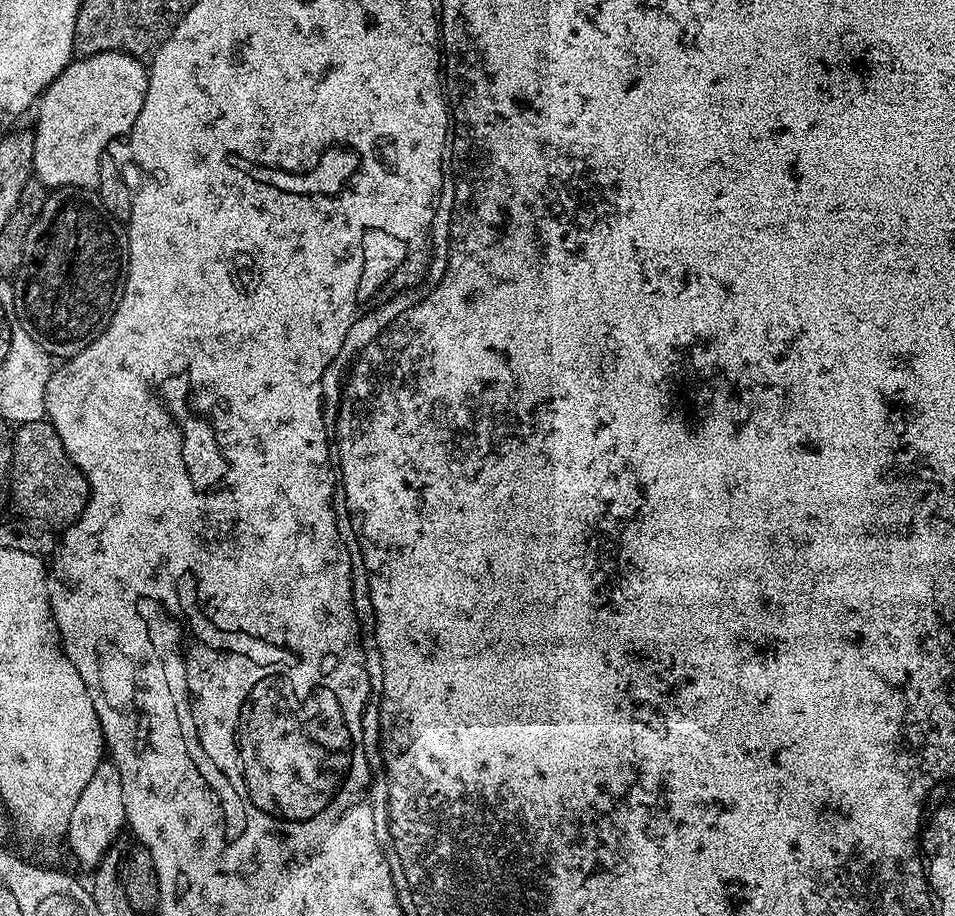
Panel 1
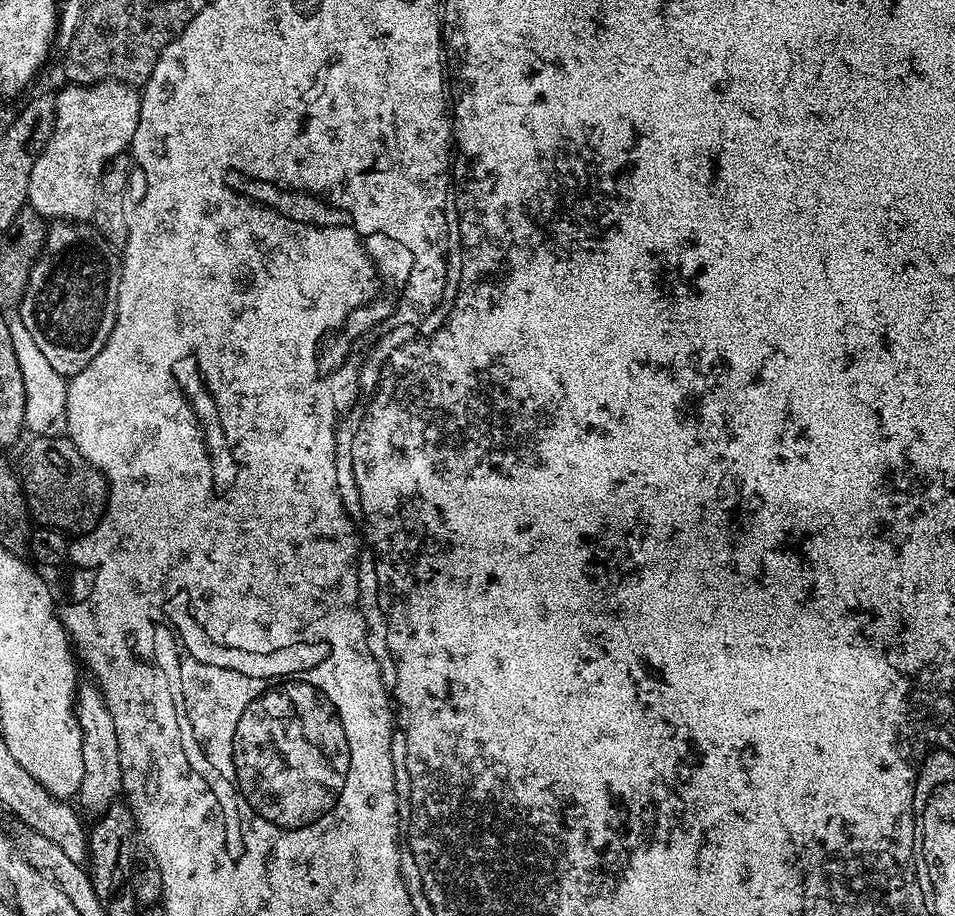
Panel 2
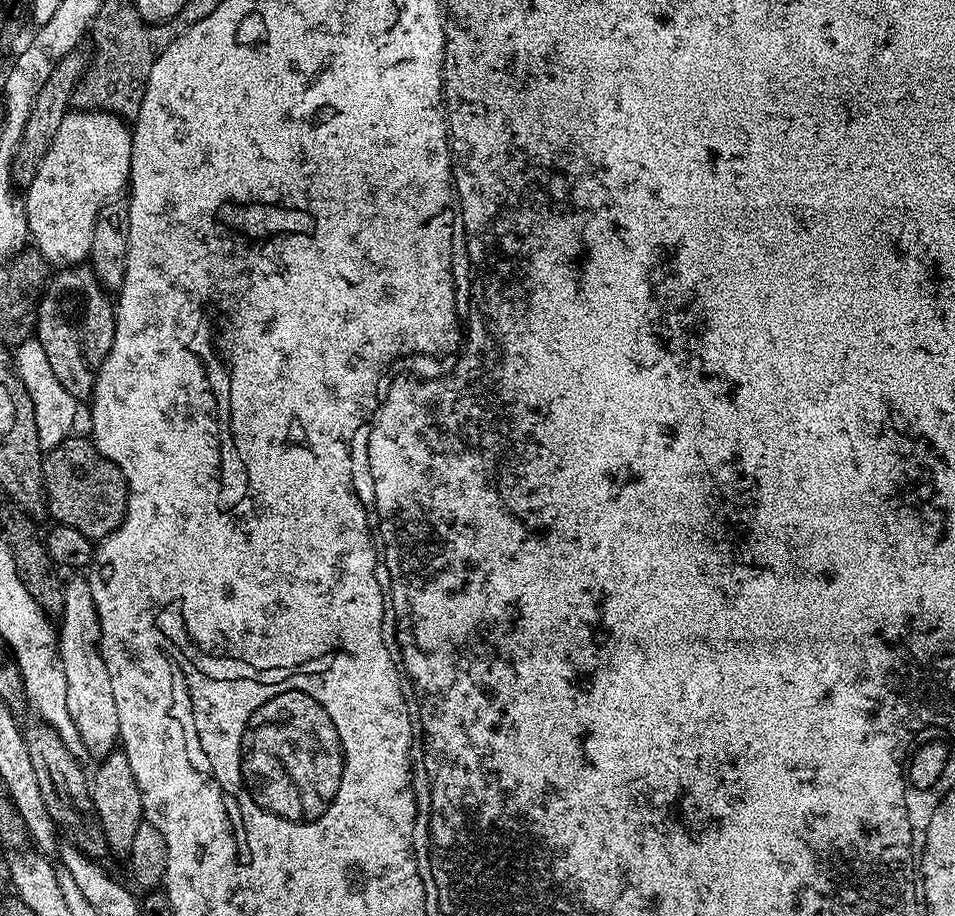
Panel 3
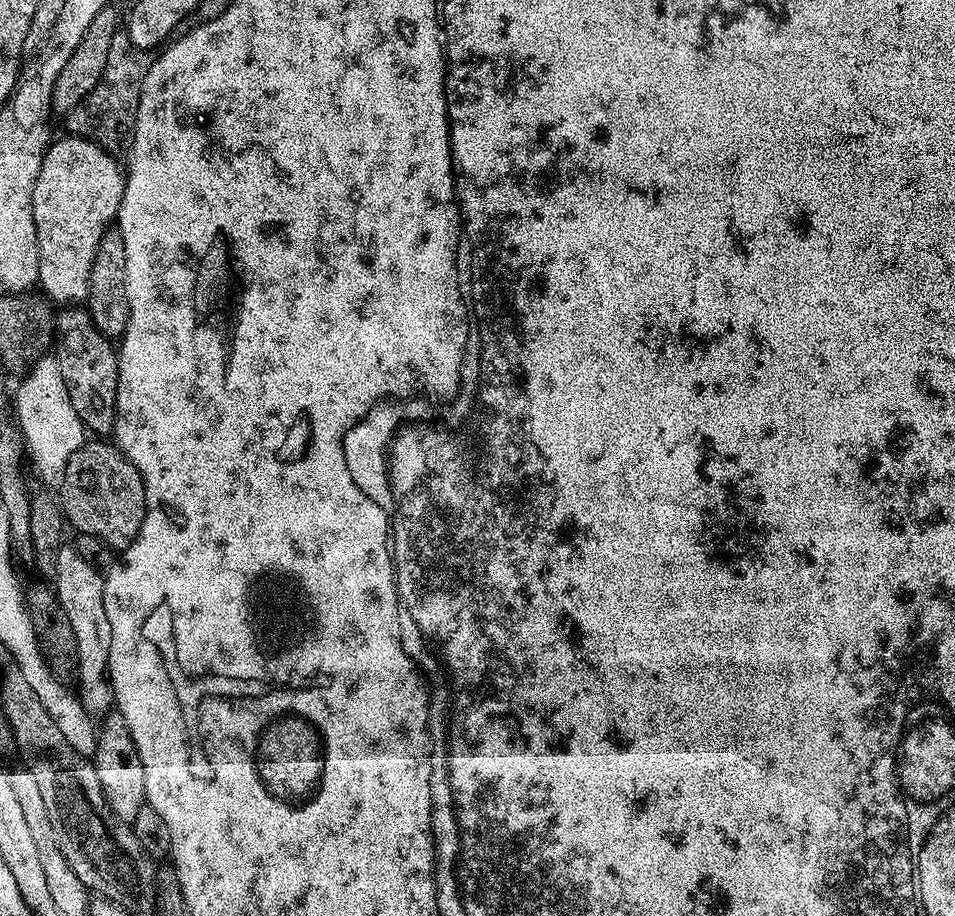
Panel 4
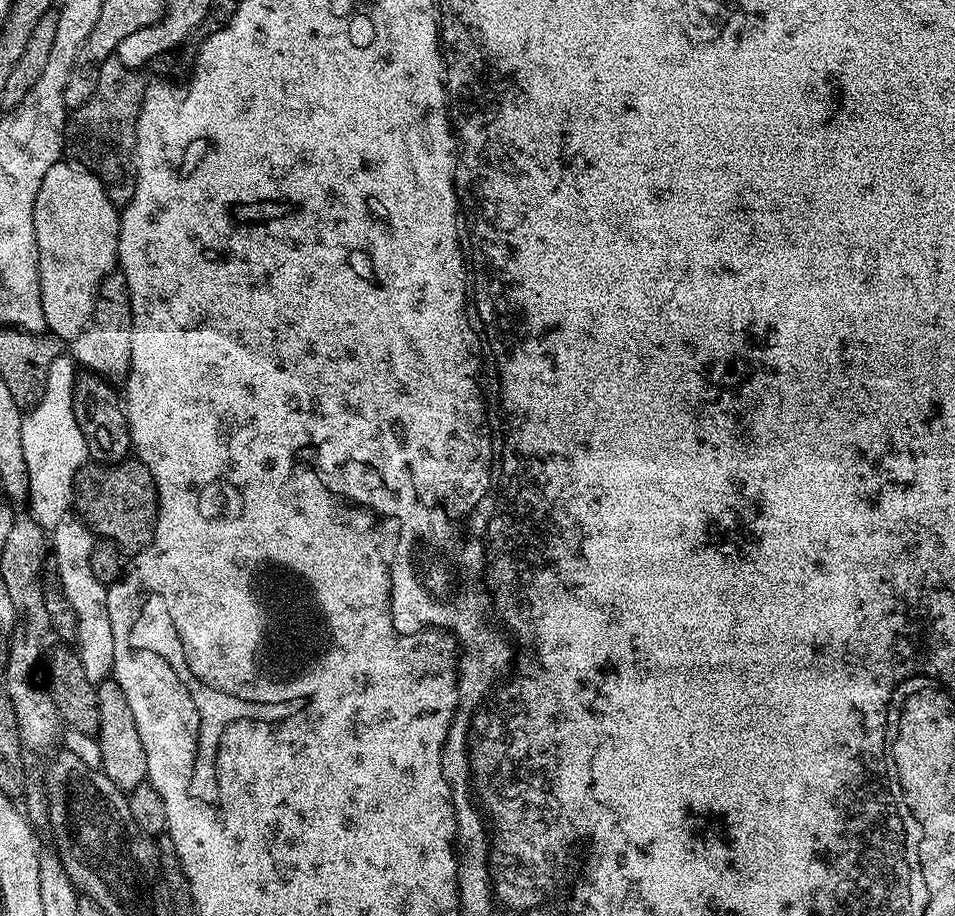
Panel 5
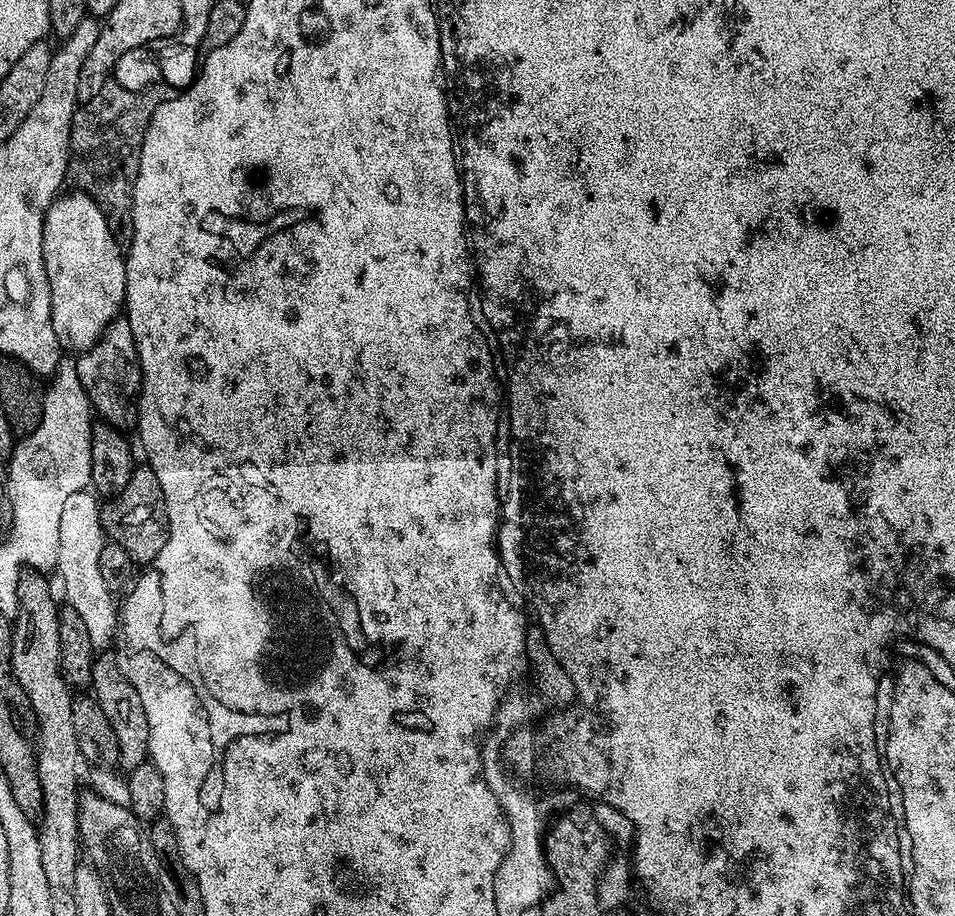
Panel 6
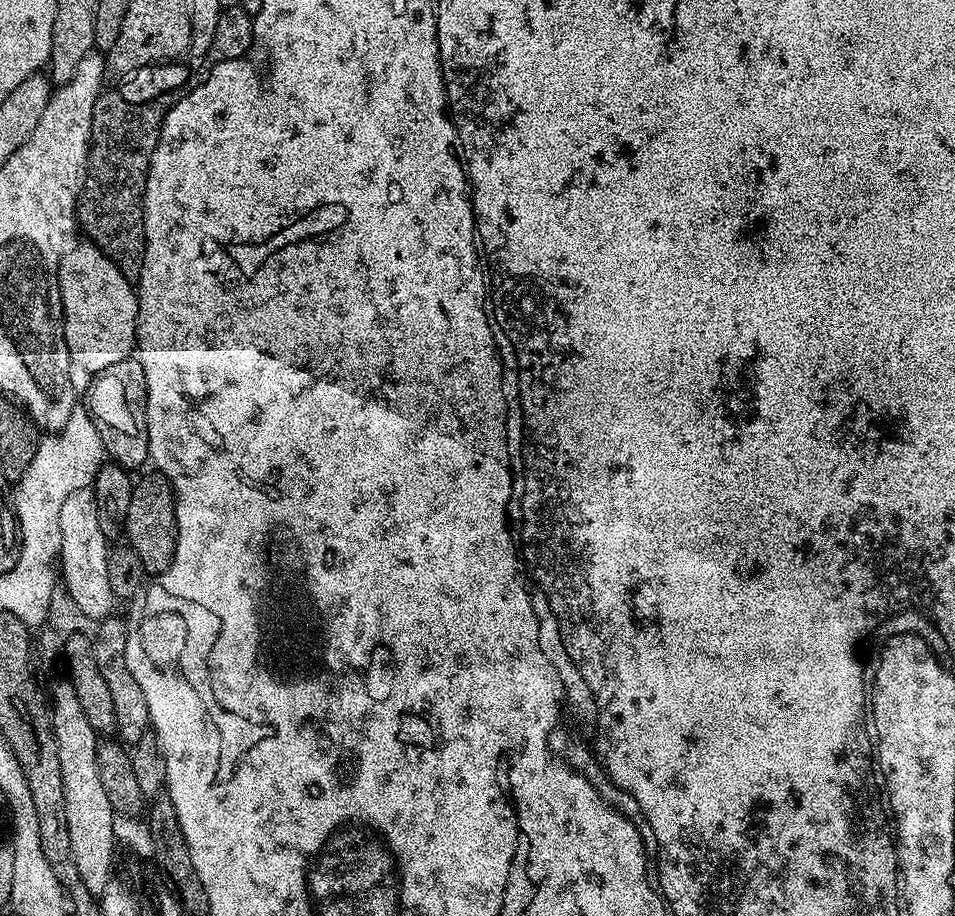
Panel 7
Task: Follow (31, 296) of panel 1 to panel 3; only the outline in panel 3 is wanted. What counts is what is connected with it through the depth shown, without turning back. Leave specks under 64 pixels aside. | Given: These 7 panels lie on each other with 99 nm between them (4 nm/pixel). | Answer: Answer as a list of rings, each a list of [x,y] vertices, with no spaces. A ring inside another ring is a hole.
[[[64,266],[57,272],[49,279],[36,311],[34,339],[46,350],[58,382],[76,401],[84,402],[91,397],[96,375],[114,342],[116,310],[91,267]]]

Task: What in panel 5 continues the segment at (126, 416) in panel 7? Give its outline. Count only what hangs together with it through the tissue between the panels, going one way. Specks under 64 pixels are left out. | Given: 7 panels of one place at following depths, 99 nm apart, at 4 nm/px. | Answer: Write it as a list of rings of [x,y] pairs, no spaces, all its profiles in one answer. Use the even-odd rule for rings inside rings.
[[[113,270],[104,277],[96,305],[88,320],[88,327],[71,341],[70,355],[81,369],[93,376],[101,376],[109,382],[123,382],[128,379],[130,366],[130,338],[132,337],[132,303],[126,286],[124,273]]]

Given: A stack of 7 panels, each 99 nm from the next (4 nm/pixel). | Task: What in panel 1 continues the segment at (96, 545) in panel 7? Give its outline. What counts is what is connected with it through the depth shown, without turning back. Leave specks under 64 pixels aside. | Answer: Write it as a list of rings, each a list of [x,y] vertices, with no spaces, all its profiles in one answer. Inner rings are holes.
[[[102,762],[98,766],[94,778],[90,778],[90,782],[86,782],[86,790],[82,790],[82,794],[78,794],[78,802],[74,805],[74,810],[70,814],[70,826],[68,827],[66,843],[68,843],[69,850],[72,851],[73,858],[82,867],[88,868],[87,870],[95,870],[100,865],[103,856],[117,843],[116,835],[122,830],[125,831],[125,828],[122,782],[118,778],[118,770],[111,762]]]

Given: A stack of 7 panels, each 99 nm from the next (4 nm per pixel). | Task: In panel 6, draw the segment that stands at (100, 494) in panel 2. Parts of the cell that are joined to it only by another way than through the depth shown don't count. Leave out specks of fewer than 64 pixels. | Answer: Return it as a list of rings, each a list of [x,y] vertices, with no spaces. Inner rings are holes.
[[[137,466],[130,482],[126,482],[126,488],[101,507],[100,524],[105,537],[130,554],[133,565],[151,565],[168,537],[168,511],[164,505],[162,486],[158,486],[158,474],[154,474],[150,467]]]

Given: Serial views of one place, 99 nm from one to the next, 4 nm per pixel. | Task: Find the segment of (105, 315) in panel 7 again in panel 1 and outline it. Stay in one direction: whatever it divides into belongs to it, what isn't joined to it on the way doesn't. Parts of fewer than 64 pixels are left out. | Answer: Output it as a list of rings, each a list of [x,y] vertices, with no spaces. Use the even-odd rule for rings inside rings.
[[[103,52],[93,56],[81,56],[73,59],[71,64],[50,82],[50,86],[41,94],[36,112],[36,128],[34,127],[34,158],[32,159],[32,171],[35,179],[39,180],[48,190],[92,190],[98,182],[98,162],[102,158],[102,150],[111,140],[127,137],[131,133],[134,122],[146,102],[146,90],[148,89],[148,68],[145,61],[139,56],[131,56],[129,52]]]

